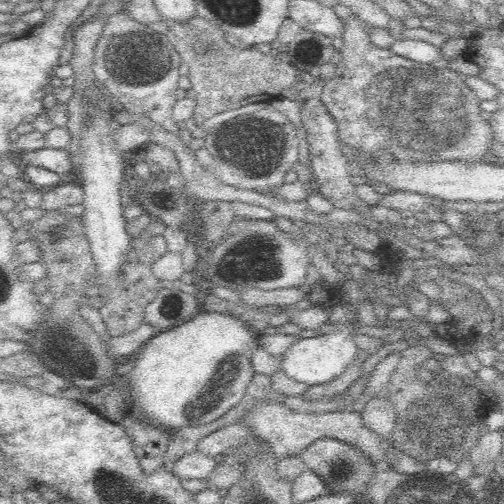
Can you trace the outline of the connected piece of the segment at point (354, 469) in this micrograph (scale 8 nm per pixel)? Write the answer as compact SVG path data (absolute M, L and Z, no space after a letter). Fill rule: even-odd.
M318 438L304 449L300 454L306 468L315 472L325 482L325 491L331 494L342 494L342 492L351 492L351 494L366 493L366 486L370 478L374 476L374 470L380 466L370 462L370 459L360 452L355 446L346 444L335 438Z

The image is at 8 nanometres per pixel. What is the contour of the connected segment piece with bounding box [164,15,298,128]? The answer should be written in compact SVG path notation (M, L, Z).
M194 15L187 21L164 24L170 24L168 32L176 38L171 44L174 44L181 62L188 64L187 76L195 90L196 101L191 120L198 128L220 112L240 108L247 102L269 102L280 97L296 80L298 70L293 64L253 47L235 50L226 42L222 28L200 15Z

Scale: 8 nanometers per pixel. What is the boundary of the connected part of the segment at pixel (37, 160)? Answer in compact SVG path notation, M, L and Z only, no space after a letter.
M40 148L33 152L16 154L16 162L24 167L33 165L64 175L72 169L73 160L66 149Z

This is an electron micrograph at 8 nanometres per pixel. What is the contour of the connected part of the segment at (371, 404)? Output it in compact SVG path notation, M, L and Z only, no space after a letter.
M372 397L366 406L360 410L362 421L370 429L384 438L391 438L396 423L396 409L384 398Z

